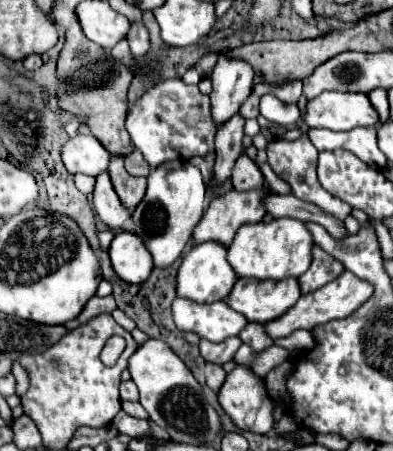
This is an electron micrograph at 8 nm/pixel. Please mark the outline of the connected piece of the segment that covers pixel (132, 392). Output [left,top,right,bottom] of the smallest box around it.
[120,380,138,402]

